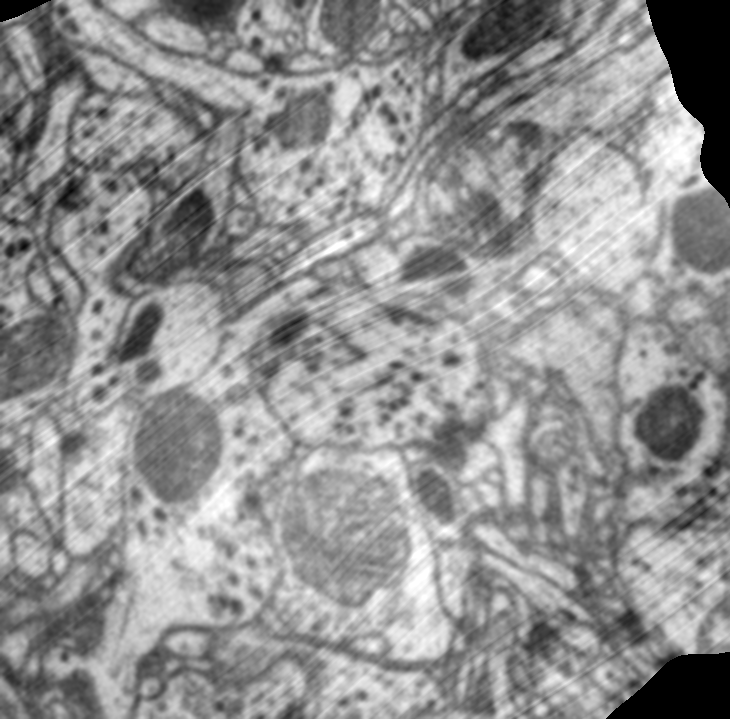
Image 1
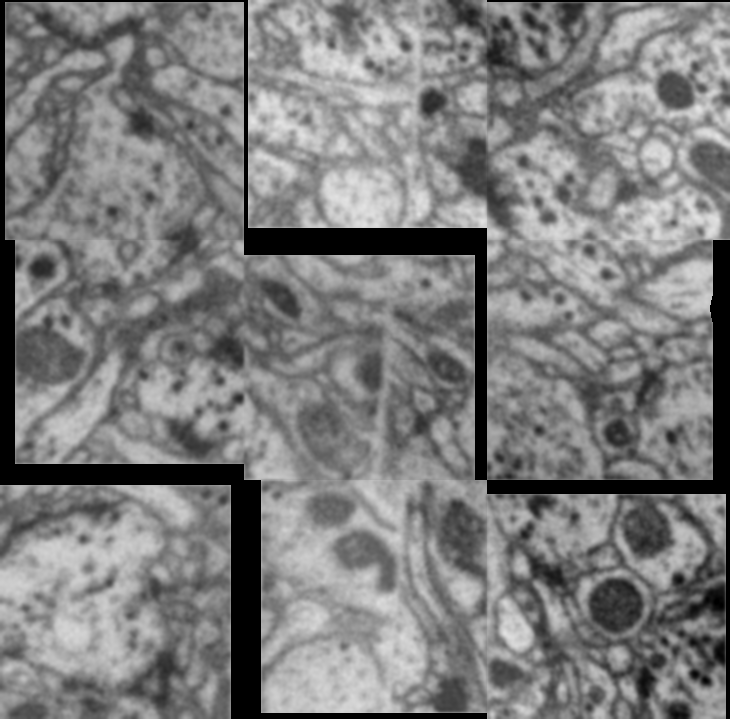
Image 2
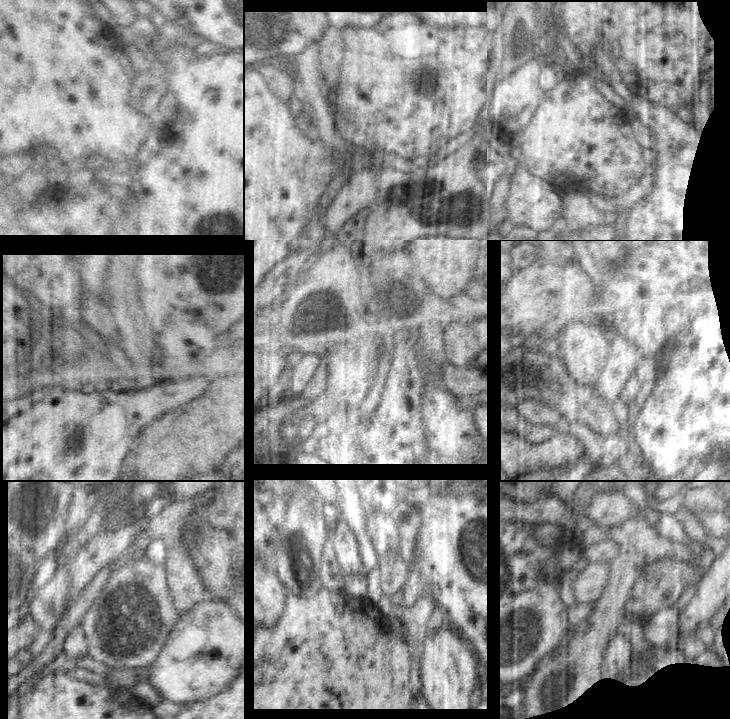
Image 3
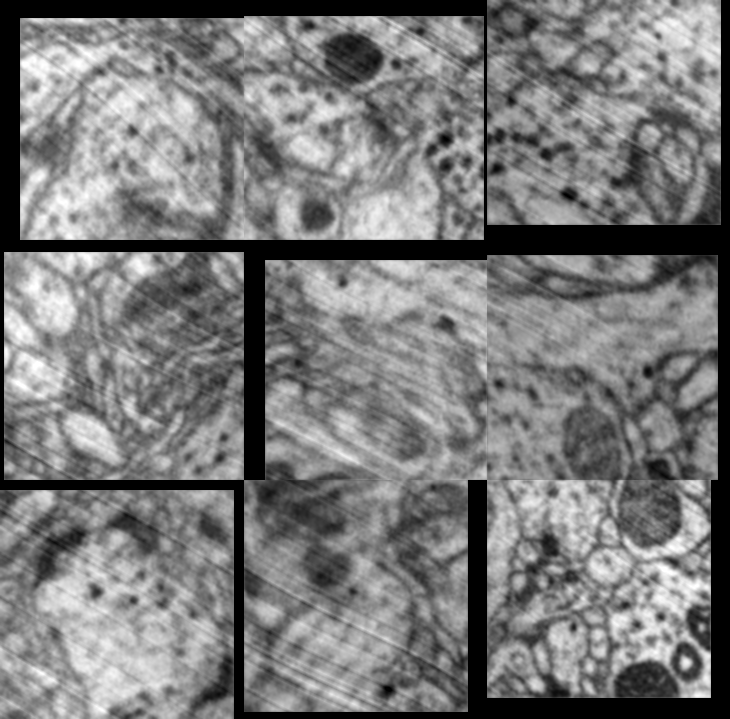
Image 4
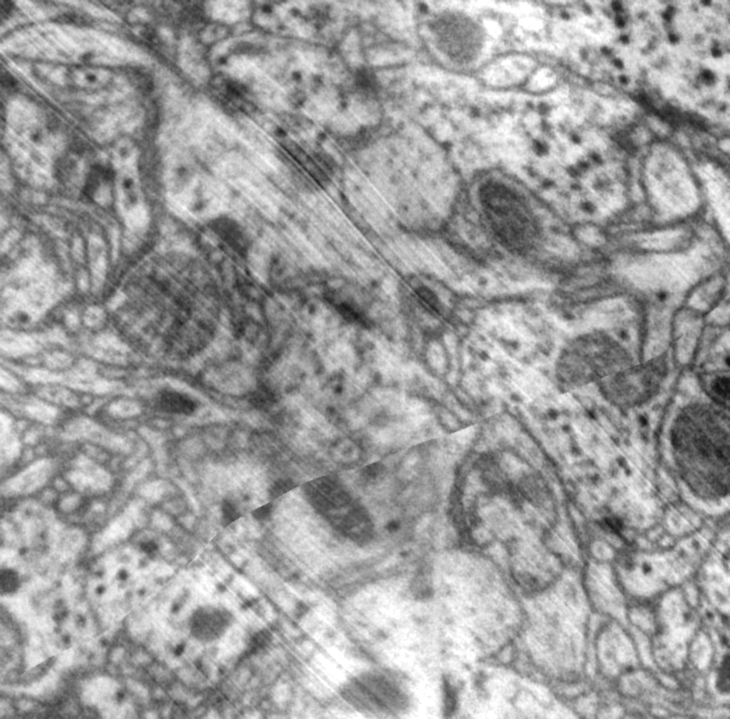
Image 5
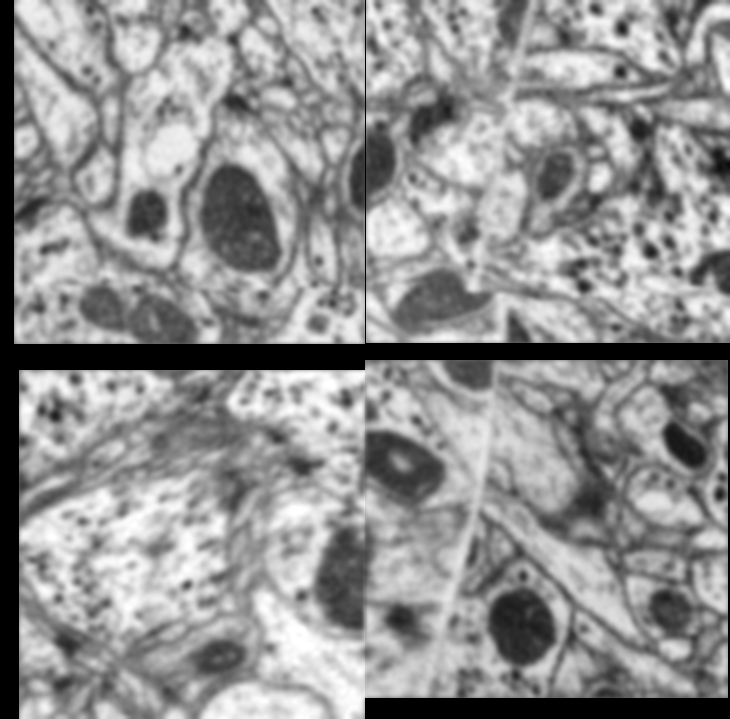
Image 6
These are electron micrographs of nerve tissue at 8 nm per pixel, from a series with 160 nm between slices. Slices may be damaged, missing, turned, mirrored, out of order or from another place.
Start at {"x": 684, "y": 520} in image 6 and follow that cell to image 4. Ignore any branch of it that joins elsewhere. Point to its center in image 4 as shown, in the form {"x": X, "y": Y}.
{"x": 694, "y": 481}

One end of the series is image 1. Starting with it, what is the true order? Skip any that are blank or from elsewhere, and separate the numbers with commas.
1, 5, 4, 2, 3, 6

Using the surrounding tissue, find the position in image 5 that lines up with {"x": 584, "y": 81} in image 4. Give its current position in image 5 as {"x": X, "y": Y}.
{"x": 570, "y": 78}

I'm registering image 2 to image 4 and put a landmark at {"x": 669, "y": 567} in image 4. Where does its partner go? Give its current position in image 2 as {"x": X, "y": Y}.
{"x": 683, "y": 585}

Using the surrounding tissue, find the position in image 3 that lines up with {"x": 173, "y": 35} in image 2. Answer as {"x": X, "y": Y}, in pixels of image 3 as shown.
{"x": 580, "y": 94}

